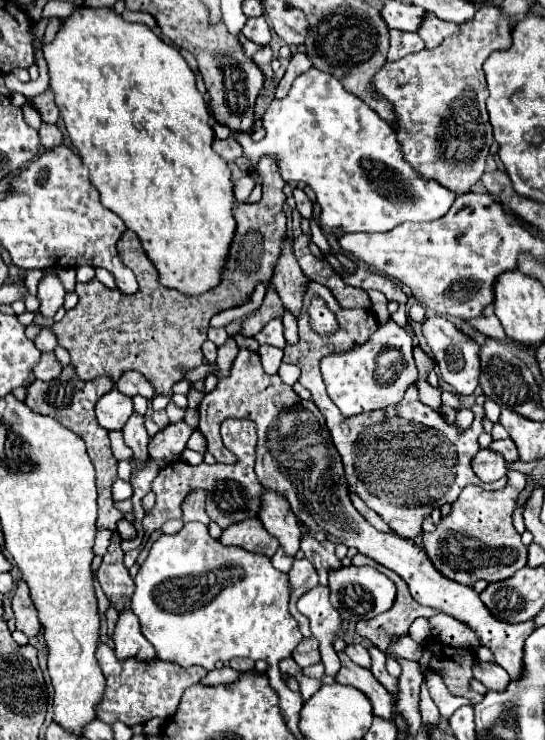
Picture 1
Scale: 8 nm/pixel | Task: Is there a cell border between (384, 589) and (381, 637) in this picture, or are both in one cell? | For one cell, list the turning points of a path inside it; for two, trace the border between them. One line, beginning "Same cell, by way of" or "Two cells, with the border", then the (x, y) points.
Two cells, with the border (356, 624), (362, 619), (373, 619), (380, 615), (380, 613), (385, 613), (397, 599), (395, 583), (388, 579), (386, 575), (380, 573), (377, 567)

